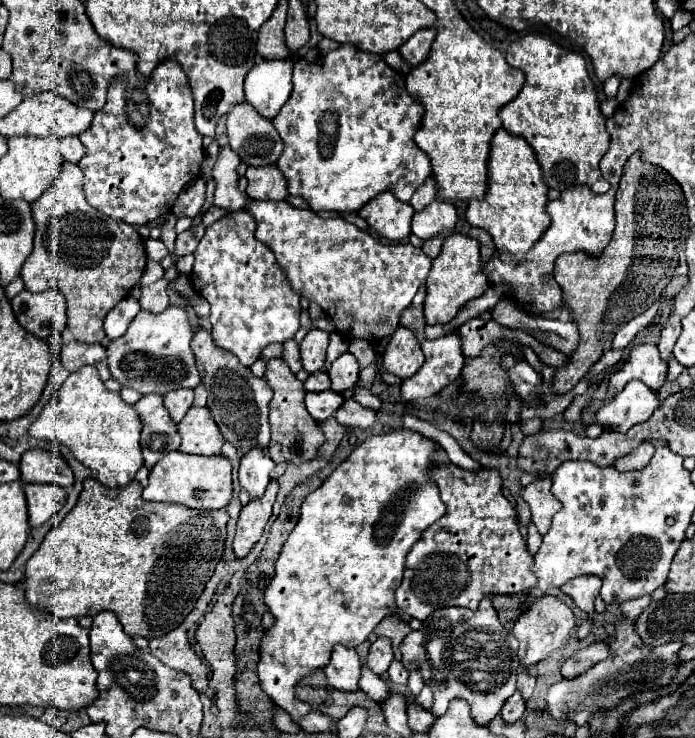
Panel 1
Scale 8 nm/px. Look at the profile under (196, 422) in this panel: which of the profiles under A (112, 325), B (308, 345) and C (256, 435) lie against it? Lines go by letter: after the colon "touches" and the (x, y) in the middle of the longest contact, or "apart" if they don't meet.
A: apart
B: apart
C: touches (216, 423)

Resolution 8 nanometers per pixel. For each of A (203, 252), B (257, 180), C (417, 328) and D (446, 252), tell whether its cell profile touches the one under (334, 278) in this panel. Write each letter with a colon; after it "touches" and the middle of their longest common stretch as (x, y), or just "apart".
A: touches (272, 253)
B: touches (268, 199)
C: touches (409, 305)
D: touches (428, 271)

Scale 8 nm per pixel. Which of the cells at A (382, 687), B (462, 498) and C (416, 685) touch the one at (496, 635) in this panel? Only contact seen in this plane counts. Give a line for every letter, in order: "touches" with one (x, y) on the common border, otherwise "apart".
A: apart
B: touches (458, 606)
C: touches (421, 672)

